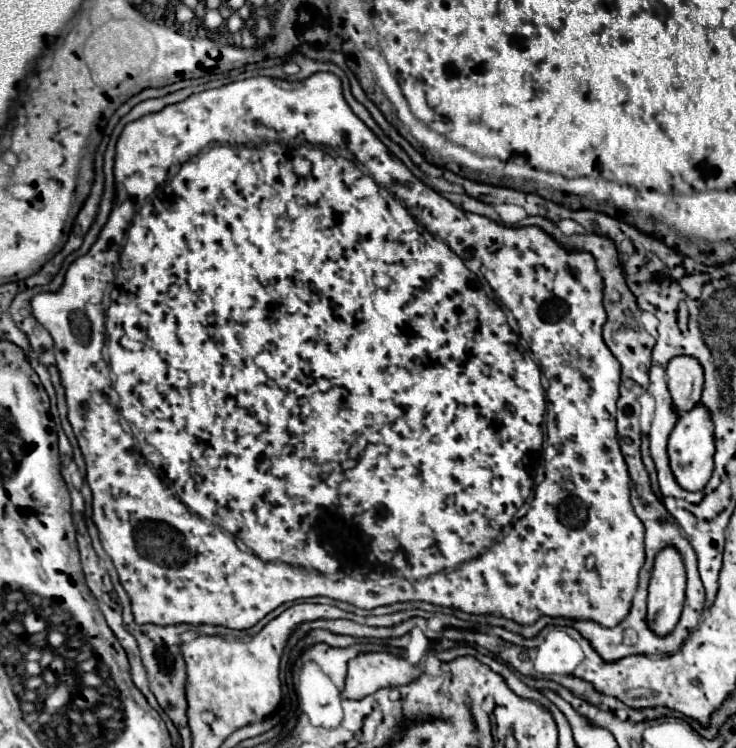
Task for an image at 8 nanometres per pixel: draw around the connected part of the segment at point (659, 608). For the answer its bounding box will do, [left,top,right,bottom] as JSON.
[649,546,685,634]

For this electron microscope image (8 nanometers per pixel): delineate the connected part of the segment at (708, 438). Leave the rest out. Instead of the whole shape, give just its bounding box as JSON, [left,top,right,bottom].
[669,402,715,492]

